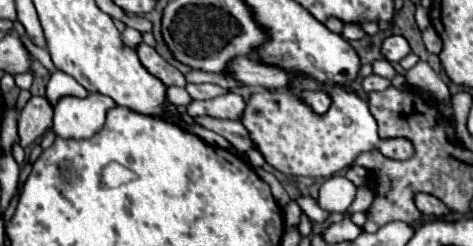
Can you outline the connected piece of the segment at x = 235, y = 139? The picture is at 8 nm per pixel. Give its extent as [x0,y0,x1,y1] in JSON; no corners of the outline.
[193,116,265,168]

